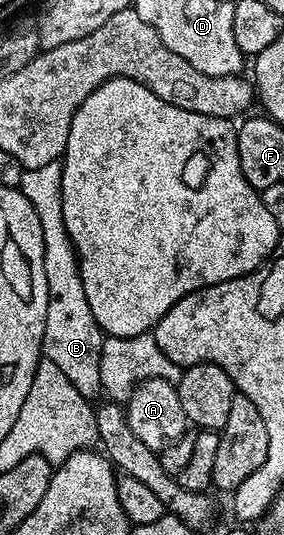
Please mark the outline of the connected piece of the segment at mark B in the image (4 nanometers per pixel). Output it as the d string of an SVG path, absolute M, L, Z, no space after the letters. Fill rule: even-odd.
M55 160L51 163L47 163L43 167L35 167L34 169L27 169L22 172L21 183L20 183L21 194L29 200L31 207L35 207L35 215L39 215L39 227L43 227L43 247L45 248L45 254L43 255L43 271L46 271L47 276L47 289L48 289L48 311L47 319L44 321L44 339L42 341L42 354L46 360L49 360L57 367L59 371L62 371L63 375L67 379L71 380L71 383L74 384L75 389L79 391L81 395L88 398L94 398L95 393L99 393L101 388L101 380L99 379L99 360L102 359L102 343L104 341L105 335L102 333L101 328L98 327L98 323L95 321L95 317L90 312L90 304L87 302L86 291L83 288L82 275L77 266L77 252L73 249L73 244L71 239L67 235L65 230L65 224L63 223L63 199L61 198L61 161Z

